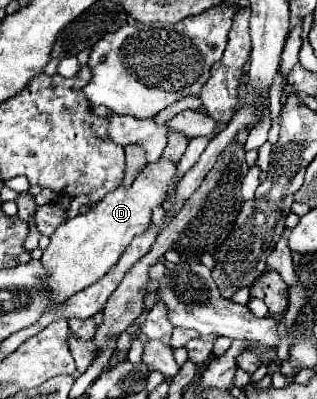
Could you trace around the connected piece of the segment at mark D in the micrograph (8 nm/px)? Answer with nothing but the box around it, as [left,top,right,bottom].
[41,159,177,301]

